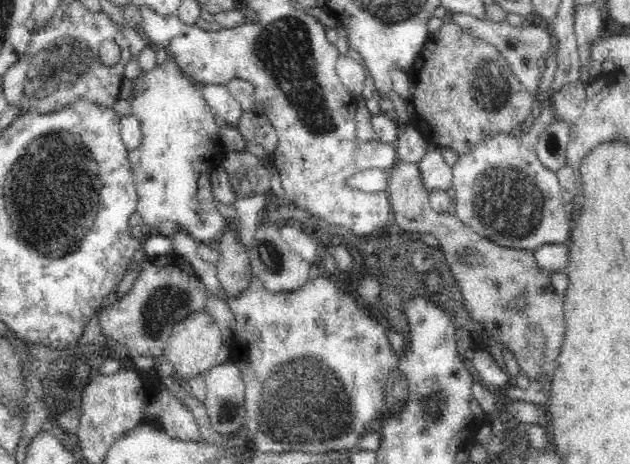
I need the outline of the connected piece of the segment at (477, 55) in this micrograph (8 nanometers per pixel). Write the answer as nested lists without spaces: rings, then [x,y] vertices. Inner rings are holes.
[[[448,20],[429,35],[409,70],[409,77],[409,92],[404,99],[410,125],[418,129],[429,144],[450,149],[456,154],[470,153],[482,140],[498,133],[510,133],[524,123],[532,111],[533,92],[513,75],[510,64],[498,48],[473,37]]]

